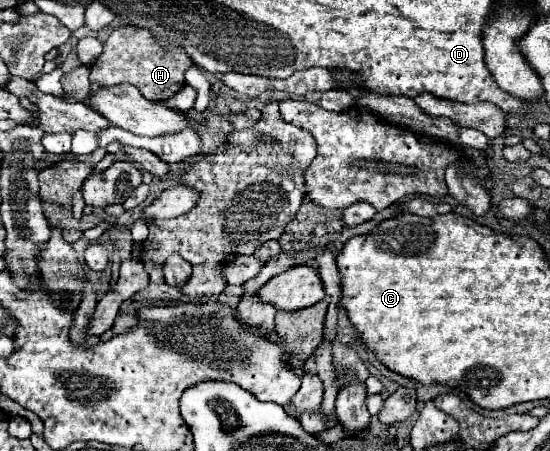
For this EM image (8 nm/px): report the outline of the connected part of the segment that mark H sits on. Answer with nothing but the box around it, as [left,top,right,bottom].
[90,26,194,102]

